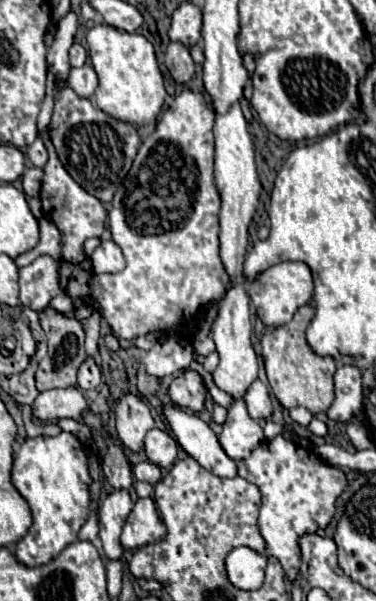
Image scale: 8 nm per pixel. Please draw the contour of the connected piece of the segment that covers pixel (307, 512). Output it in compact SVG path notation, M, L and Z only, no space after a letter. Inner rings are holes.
M284 436L264 440L246 460L236 462L238 476L256 484L262 494L258 528L266 540L266 554L280 560L290 582L296 580L302 564L300 538L326 528L336 514L336 500L346 490L348 480L340 468L334 468L308 448L298 446Z

